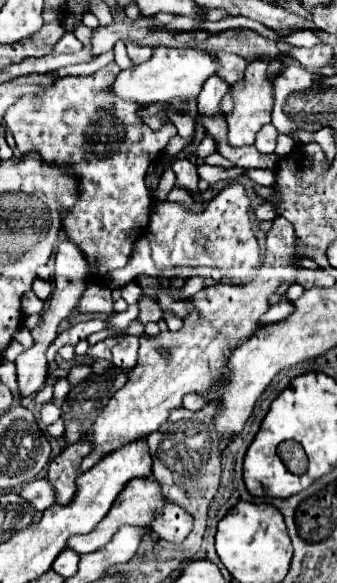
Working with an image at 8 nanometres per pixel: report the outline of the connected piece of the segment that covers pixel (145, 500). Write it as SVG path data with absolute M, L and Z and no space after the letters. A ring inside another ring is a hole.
M145 478L145 480L133 480L129 482L129 486L125 486L125 490L117 496L117 502L111 506L109 514L95 526L93 532L85 534L85 536L71 536L67 540L67 548L77 552L77 554L87 554L87 552L95 552L97 548L105 546L105 542L109 542L109 538L121 528L121 526L149 526L149 522L153 520L153 506L159 506L161 502L165 502L165 498L161 498L161 490L157 486L157 482L153 482L153 478Z

